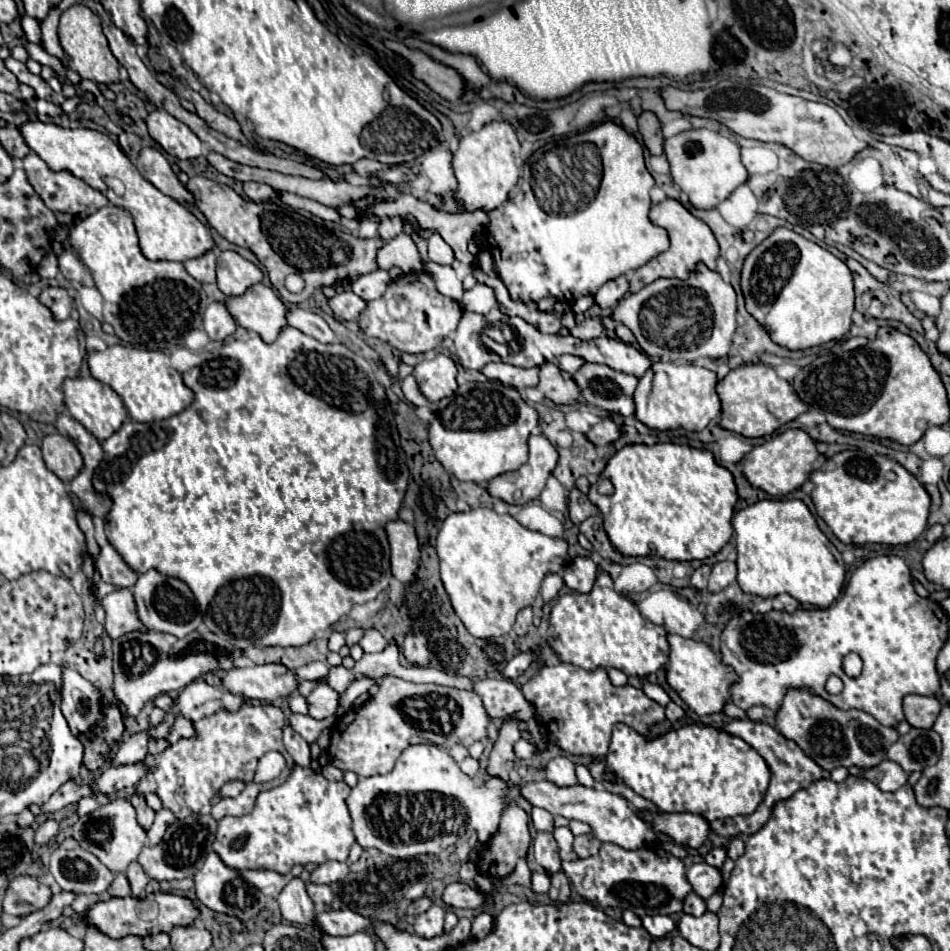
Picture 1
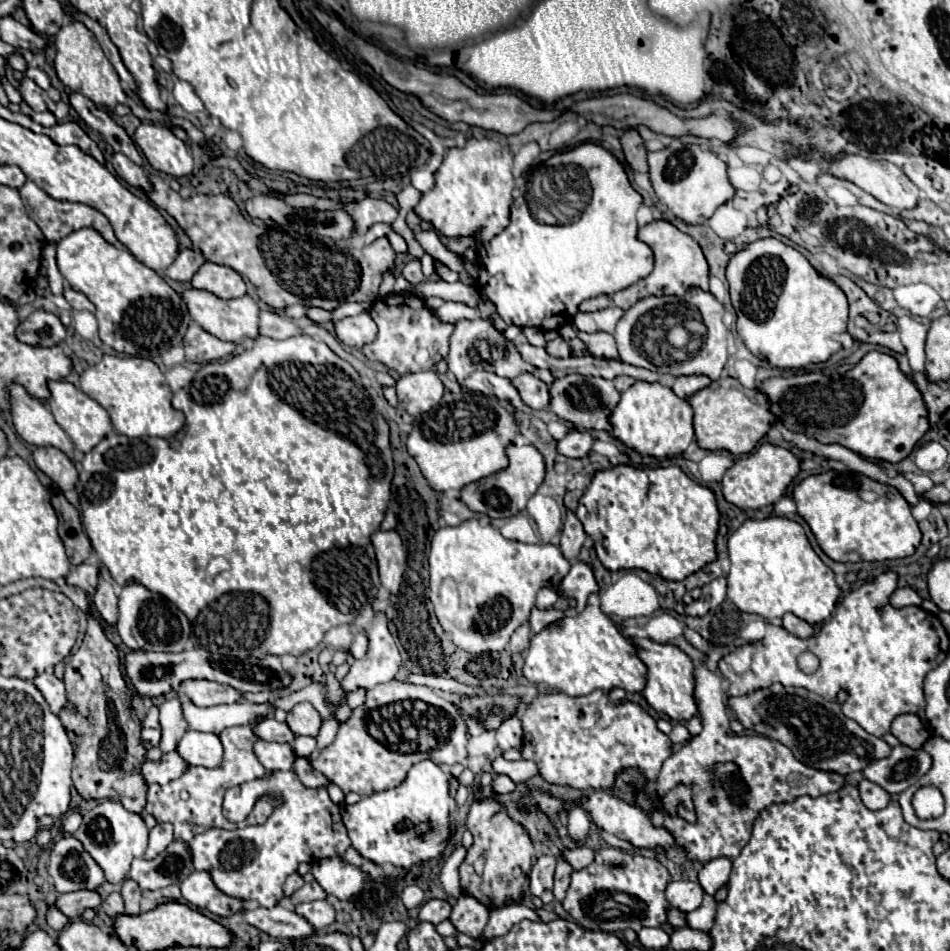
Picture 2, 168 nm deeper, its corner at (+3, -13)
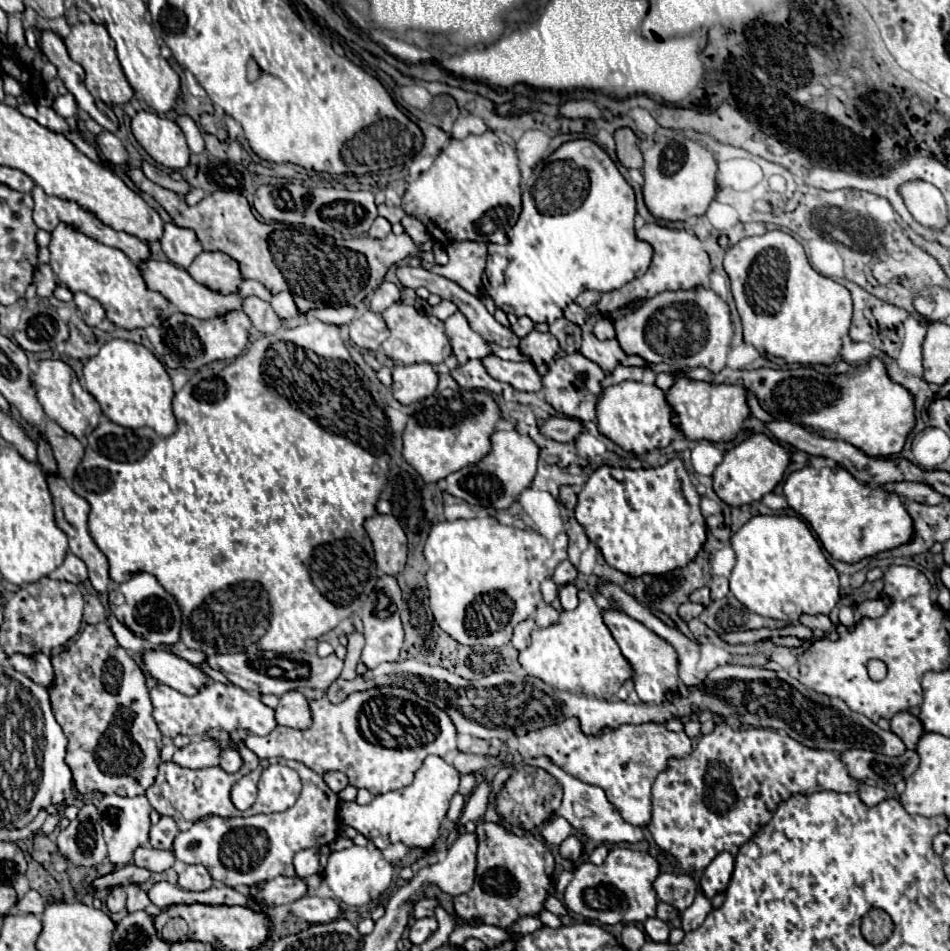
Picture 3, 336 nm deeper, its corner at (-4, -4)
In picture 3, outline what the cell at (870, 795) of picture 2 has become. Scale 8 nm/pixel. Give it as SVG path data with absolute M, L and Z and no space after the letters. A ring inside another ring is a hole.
M859 783L857 795L859 795L859 799L861 799L867 807L873 807L873 805L881 803L881 801L887 797L887 793L885 793L881 787L871 787L871 785L865 785L865 783Z

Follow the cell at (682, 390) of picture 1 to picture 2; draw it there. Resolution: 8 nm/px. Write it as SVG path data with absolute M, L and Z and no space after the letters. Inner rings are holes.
M636 382L626 392L610 416L614 436L626 446L648 456L676 456L696 440L694 436L694 410L686 398L674 394L674 390L660 382Z

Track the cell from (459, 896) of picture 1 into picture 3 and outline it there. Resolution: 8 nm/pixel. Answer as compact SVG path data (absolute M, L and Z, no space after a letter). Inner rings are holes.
M423 897L423 899L419 899L419 901L415 903L415 907L413 907L413 917L415 917L415 919L431 917L435 907L437 907L437 901L435 901L435 899L427 899L427 897Z

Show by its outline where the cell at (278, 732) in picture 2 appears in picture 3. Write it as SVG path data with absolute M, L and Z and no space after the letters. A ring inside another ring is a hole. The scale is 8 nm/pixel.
M209 679L195 695L187 697L181 695L179 691L157 683L151 691L151 703L153 703L153 717L157 721L159 731L167 739L175 739L177 735L187 735L187 737L223 737L225 733L231 733L235 729L245 729L255 735L267 735L271 733L277 723L275 723L275 711L269 709L259 701L259 697L249 695L241 687L233 683L219 683Z

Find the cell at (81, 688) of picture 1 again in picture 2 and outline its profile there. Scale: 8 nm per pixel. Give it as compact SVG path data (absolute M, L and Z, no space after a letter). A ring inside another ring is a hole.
M42 674L42 676L36 676L32 682L34 682L34 684L40 688L40 692L44 694L46 702L50 704L50 710L52 710L56 716L60 716L62 708L66 706L66 688L64 688L62 680L56 678L54 674Z

